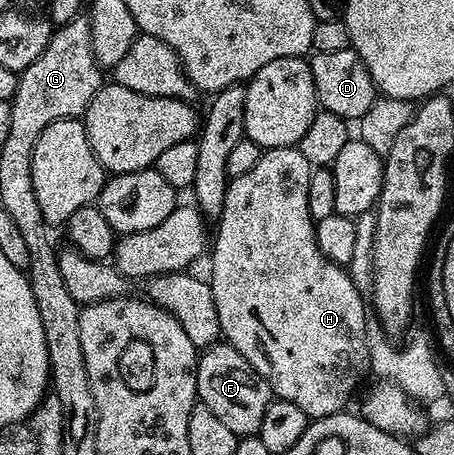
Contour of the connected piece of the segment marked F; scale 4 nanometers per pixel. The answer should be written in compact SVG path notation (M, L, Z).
M215 343L199 354L196 363L196 396L199 404L210 407L225 427L234 431L236 438L259 434L262 415L274 399L266 379L250 367L250 363L236 348L227 343Z

